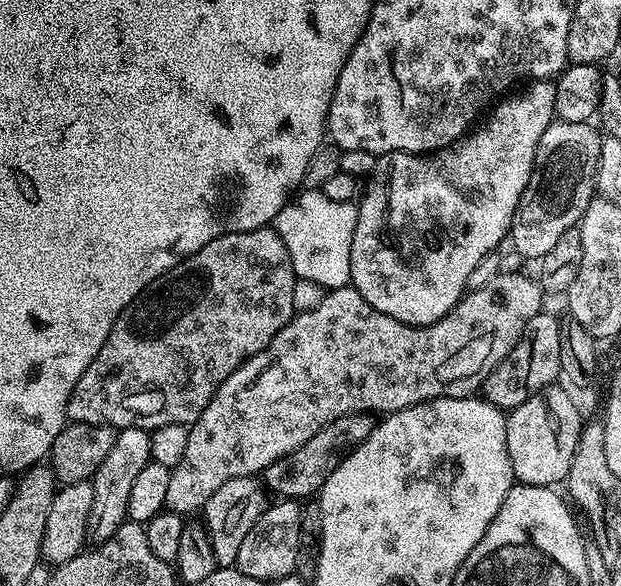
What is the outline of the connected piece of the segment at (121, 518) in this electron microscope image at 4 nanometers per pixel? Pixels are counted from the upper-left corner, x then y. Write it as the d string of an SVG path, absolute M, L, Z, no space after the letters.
M129 427L118 430L113 439L113 448L109 455L105 455L105 463L97 467L94 477L91 478L93 487L93 507L91 508L90 536L96 542L107 541L128 520L129 494L138 473L151 460L151 434L148 430Z

